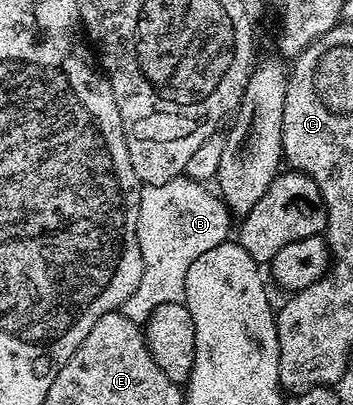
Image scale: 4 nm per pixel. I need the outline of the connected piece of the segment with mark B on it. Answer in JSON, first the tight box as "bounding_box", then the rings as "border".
{"bounding_box":[118,174,234,326],"border":[[[186,174],[172,176],[170,182],[141,187],[136,233],[142,250],[142,282],[138,282],[138,290],[118,309],[130,322],[143,326],[158,306],[181,303],[186,274],[194,266],[194,258],[202,258],[206,250],[214,250],[214,246],[229,239],[228,231],[234,228],[233,217],[223,199],[208,187],[207,183],[192,180]]]}

